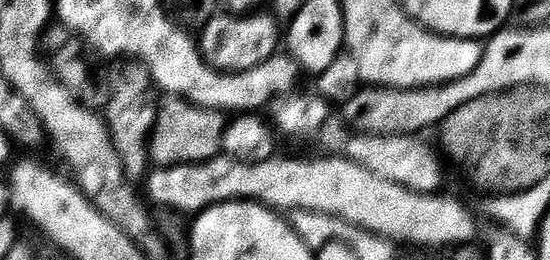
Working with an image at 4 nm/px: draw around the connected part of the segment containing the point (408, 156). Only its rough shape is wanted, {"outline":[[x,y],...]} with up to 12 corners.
{"outline":[[350,134],[344,158],[437,193],[442,156],[415,135]]}

